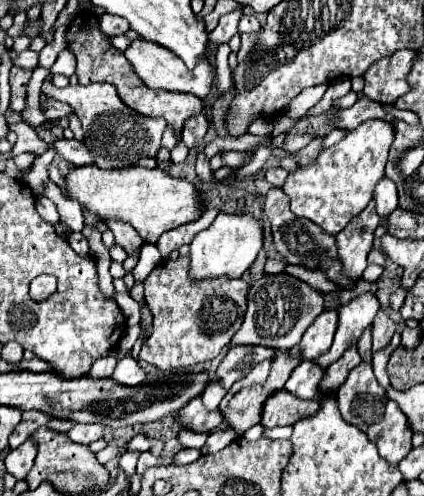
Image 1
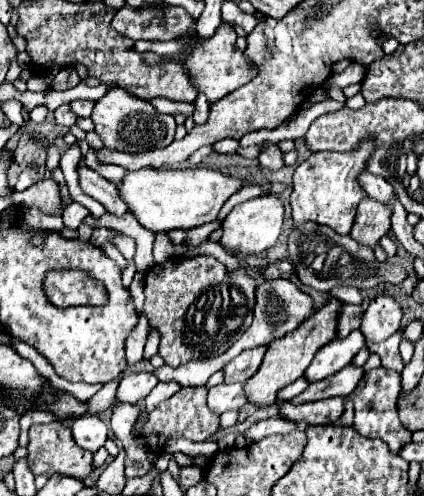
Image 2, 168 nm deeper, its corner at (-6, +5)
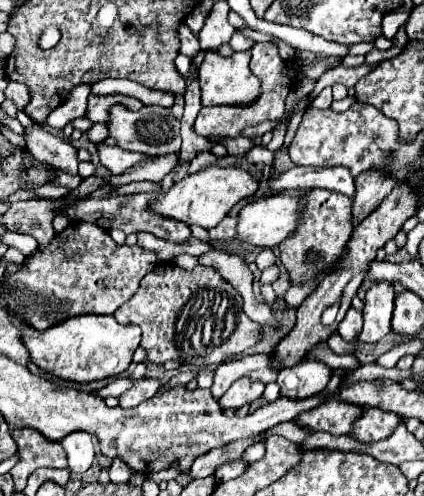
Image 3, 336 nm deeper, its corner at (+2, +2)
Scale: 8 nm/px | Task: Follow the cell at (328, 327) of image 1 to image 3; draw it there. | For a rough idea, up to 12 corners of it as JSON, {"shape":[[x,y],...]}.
{"shape":[[348,309],[338,333],[354,339],[362,327],[362,313]]}

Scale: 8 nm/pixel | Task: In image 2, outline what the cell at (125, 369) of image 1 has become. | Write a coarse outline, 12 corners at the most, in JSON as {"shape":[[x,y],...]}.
{"shape":[[150,372],[128,374],[118,400],[138,404],[158,384]]}

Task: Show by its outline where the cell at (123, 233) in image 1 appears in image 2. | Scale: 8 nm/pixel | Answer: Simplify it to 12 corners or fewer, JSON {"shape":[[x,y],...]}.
{"shape":[[78,162],[80,188],[112,214],[128,206],[112,182]]}

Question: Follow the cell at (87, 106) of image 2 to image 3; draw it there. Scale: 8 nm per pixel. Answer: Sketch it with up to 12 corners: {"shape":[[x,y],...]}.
{"shape":[[126,95],[88,97],[86,119],[108,121],[108,107],[122,103],[142,109],[142,103]]}

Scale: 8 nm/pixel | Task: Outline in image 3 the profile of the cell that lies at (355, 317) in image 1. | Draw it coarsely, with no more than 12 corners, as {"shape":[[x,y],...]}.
{"shape":[[318,359],[278,373],[284,397],[304,399],[326,389],[332,367]]}

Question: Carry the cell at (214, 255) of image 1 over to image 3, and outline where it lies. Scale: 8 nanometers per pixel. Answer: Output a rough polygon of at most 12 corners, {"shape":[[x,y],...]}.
{"shape":[[270,195],[238,213],[238,243],[274,247],[298,225],[298,199]]}

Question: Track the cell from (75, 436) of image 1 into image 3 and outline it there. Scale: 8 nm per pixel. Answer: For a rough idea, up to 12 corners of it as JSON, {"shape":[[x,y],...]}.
{"shape":[[72,431],[62,441],[68,469],[84,473],[94,463],[92,435]]}

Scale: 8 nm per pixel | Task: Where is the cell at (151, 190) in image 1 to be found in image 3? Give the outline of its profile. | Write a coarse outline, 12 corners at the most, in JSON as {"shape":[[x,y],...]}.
{"shape":[[212,165],[176,181],[148,211],[216,227],[258,179]]}

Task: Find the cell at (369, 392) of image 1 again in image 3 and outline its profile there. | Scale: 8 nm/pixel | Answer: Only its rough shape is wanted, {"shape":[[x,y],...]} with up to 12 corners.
{"shape":[[362,407],[350,437],[360,443],[388,439],[398,415]]}

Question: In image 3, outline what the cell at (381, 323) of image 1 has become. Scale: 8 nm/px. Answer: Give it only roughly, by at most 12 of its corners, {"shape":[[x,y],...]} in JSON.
{"shape":[[374,283],[364,299],[360,341],[388,335],[394,311],[390,283]]}

